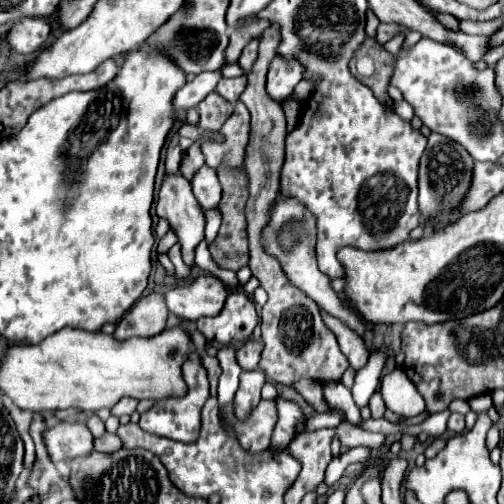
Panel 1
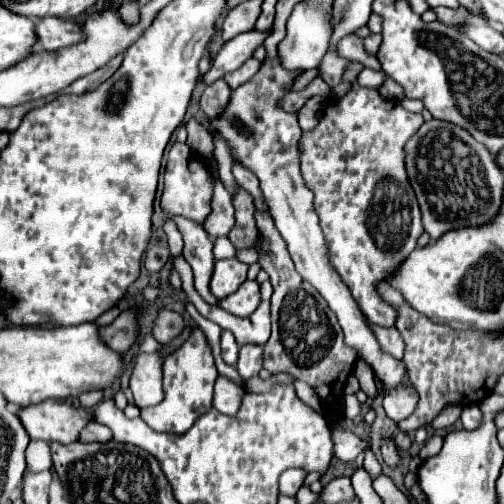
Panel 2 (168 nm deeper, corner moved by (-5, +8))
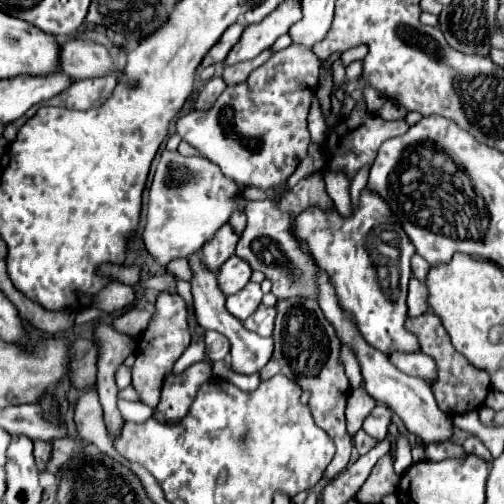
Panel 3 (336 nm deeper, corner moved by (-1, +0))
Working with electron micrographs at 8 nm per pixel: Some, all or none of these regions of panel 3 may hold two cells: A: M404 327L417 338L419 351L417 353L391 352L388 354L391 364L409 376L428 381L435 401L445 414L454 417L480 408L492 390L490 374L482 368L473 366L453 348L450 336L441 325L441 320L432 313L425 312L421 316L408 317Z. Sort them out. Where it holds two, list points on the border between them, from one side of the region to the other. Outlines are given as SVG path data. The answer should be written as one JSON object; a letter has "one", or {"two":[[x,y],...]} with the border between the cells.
{"A":{"two":[[419,351],[428,355],[435,366],[435,375],[428,381]]}}

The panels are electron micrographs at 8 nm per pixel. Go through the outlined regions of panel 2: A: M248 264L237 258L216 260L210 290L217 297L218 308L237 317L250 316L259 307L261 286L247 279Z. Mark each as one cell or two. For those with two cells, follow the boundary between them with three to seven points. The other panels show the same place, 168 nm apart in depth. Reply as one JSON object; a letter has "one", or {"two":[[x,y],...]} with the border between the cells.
{"A":{"two":[[248,279],[233,291],[220,301]]}}

